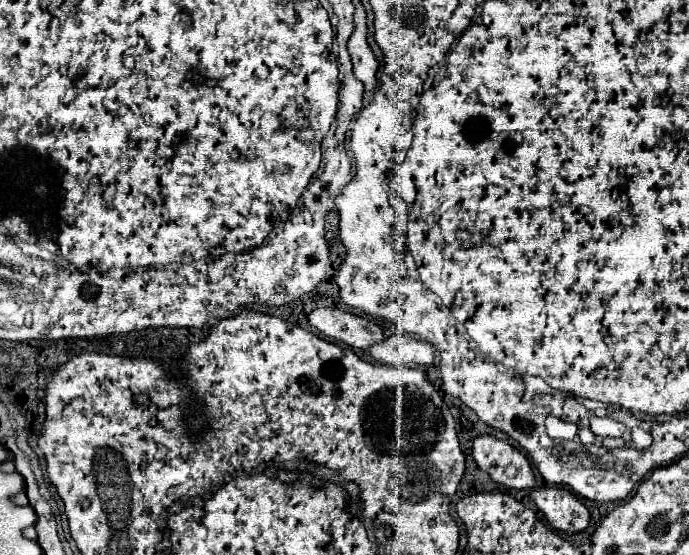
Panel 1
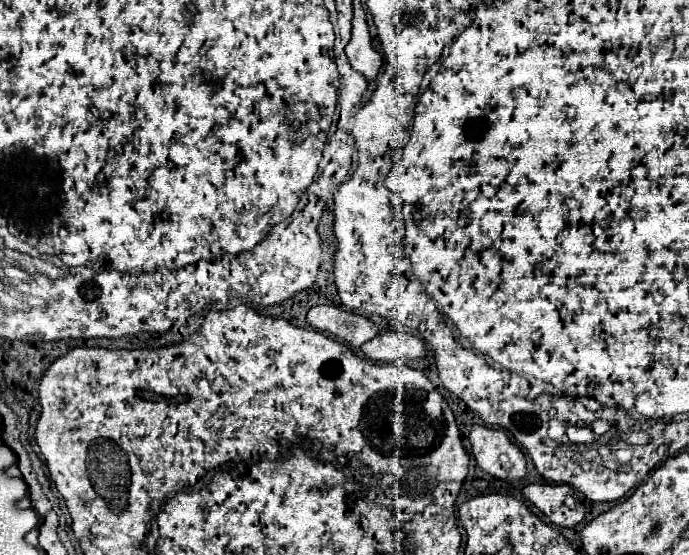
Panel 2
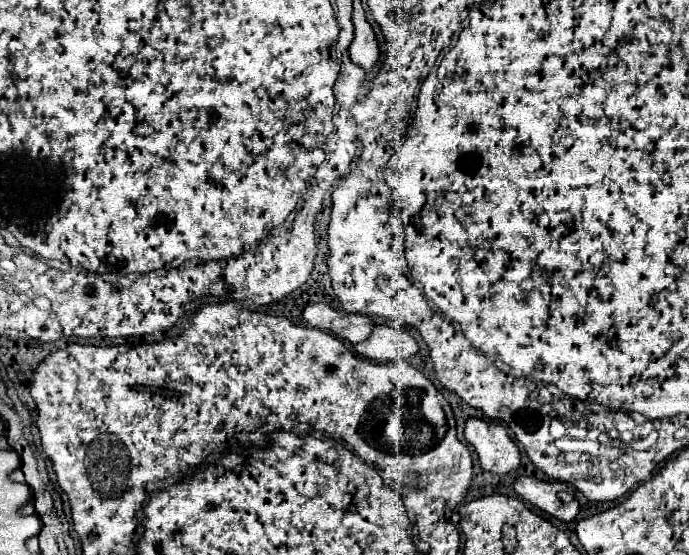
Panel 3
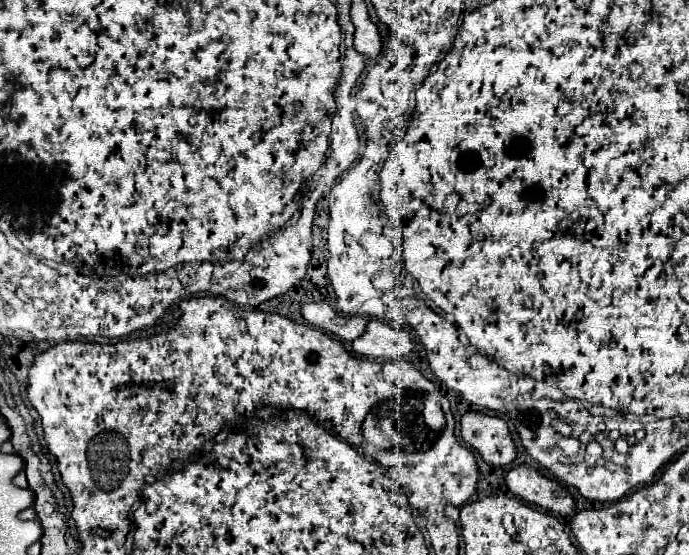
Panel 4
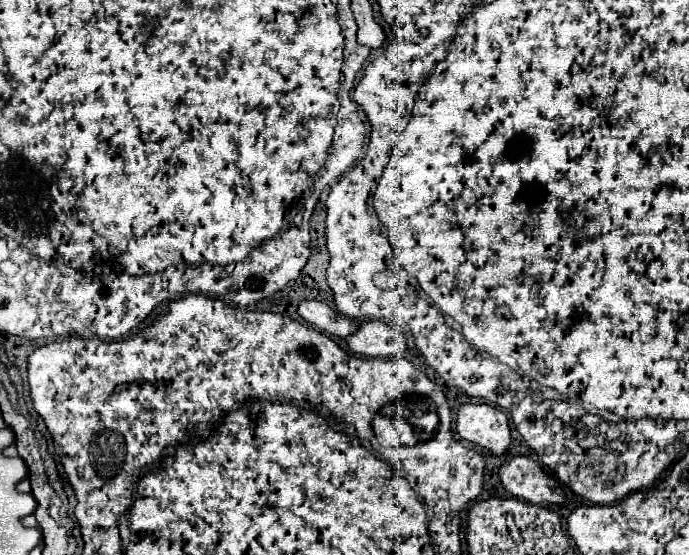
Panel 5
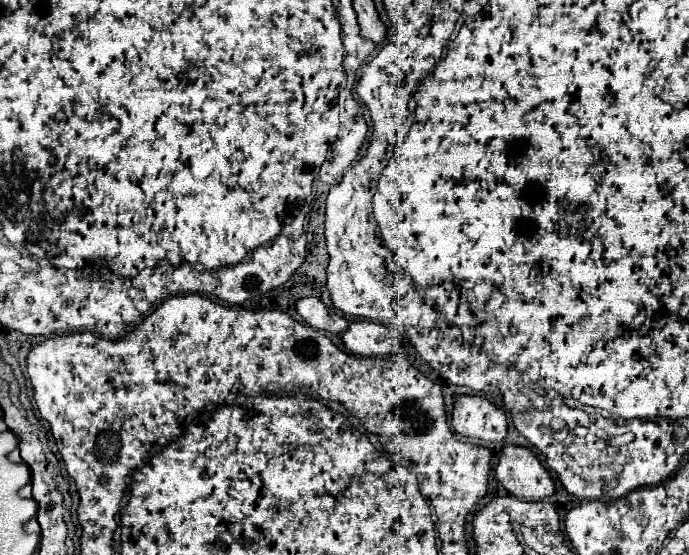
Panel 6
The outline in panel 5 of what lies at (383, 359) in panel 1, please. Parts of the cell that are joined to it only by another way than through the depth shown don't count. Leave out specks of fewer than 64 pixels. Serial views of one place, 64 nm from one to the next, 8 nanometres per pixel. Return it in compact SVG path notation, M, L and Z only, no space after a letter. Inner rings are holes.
M380 320L360 322L356 332L346 336L346 344L356 356L368 358L392 358L406 352L406 336Z

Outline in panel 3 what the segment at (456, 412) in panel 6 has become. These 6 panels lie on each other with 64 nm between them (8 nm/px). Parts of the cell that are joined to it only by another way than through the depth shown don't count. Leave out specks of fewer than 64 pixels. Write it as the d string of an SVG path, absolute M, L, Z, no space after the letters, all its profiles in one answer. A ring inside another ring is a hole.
M468 418L466 426L464 426L464 438L474 446L478 458L480 458L480 466L484 470L496 472L496 474L508 474L512 470L516 470L520 466L520 450L518 446L510 440L506 428L494 420L488 418Z

